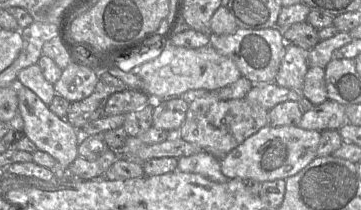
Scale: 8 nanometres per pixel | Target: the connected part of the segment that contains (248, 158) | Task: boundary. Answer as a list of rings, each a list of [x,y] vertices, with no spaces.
[[[266,125],[248,137],[220,160],[222,173],[228,179],[252,179],[259,183],[296,175],[317,157],[320,133],[298,126],[272,127]]]

